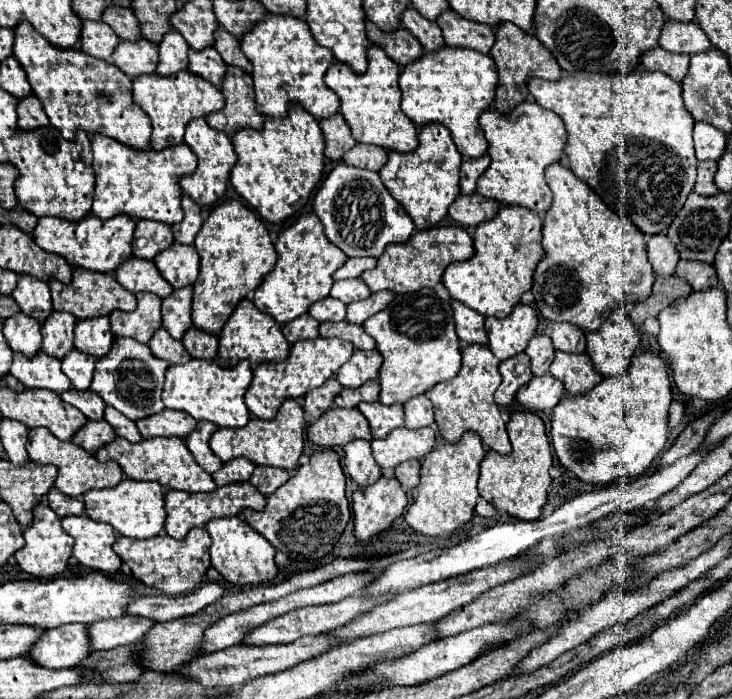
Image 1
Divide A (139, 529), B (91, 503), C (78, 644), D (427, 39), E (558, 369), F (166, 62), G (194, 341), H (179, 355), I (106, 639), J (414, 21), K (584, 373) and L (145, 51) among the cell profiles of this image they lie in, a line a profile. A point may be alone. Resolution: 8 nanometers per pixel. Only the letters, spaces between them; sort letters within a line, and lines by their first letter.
A B
C
D J
E K
F
G
H
I
L

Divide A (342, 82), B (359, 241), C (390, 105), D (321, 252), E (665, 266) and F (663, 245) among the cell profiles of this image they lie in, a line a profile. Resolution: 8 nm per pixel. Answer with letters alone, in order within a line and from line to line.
A C
B
D
E F

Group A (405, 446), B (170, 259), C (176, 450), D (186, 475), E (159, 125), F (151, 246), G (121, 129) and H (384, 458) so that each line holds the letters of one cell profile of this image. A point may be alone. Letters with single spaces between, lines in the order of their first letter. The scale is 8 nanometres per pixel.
A H
B
C D
E
F
G

